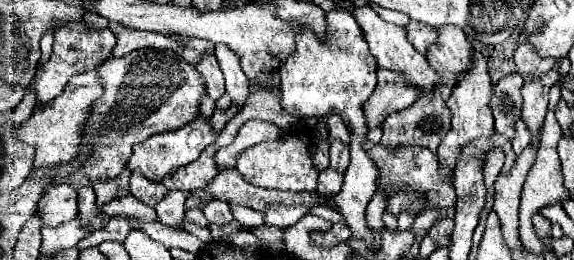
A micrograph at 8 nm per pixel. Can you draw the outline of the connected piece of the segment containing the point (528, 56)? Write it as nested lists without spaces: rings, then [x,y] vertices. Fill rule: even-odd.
[[[525,45],[525,47],[515,49],[515,65],[521,75],[539,77],[545,71],[551,71],[555,61],[553,59],[539,59],[535,49],[527,49],[527,45]]]

